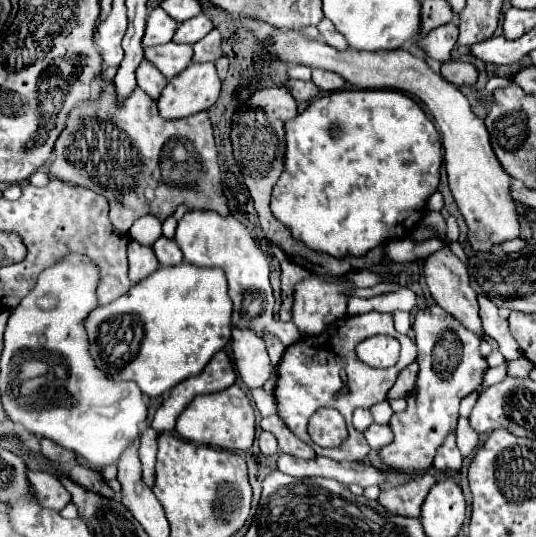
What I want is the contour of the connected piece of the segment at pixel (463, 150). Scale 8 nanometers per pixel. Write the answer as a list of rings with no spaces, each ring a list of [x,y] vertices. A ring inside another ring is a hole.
[[[430,67],[430,83],[428,87],[424,87],[424,91],[402,91],[402,93],[416,97],[424,105],[424,109],[436,119],[436,125],[442,135],[448,185],[460,207],[460,213],[466,219],[468,241],[472,249],[490,251],[496,243],[516,239],[520,235],[520,223],[518,223],[520,217],[516,213],[514,201],[510,199],[512,177],[508,177],[508,173],[504,173],[502,165],[498,163],[490,145],[486,125],[480,117],[474,115],[464,93],[456,85],[446,81],[440,73],[436,73],[432,67]]]

